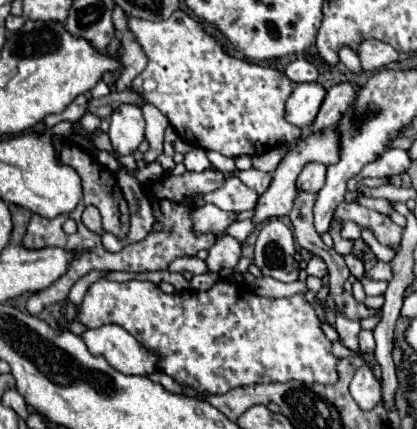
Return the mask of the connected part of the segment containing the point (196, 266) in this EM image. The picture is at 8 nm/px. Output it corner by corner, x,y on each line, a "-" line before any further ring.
178,258
174,260
170,266
168,266
170,272
184,272
184,270
190,270
192,274
206,274
208,272
208,266
200,260
200,258

